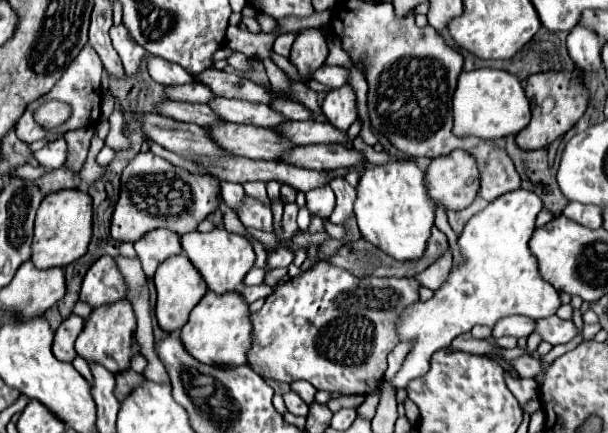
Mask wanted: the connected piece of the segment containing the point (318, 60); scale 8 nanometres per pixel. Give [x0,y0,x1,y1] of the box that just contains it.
[288,29,328,79]

